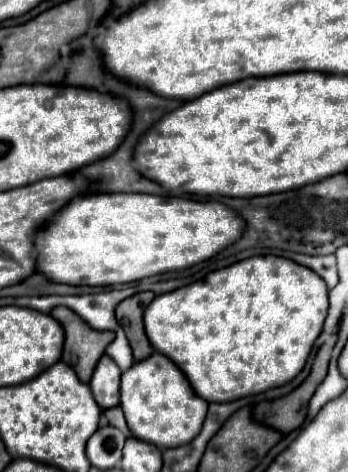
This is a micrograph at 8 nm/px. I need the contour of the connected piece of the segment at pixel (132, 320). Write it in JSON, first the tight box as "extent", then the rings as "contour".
{"extent":[116,292,154,360],"contour":[[[138,292],[138,294],[126,298],[116,308],[116,318],[128,336],[128,342],[134,352],[134,360],[140,360],[144,356],[148,358],[152,354],[152,346],[150,346],[150,342],[144,334],[144,326],[142,326],[144,308],[152,302],[152,298],[154,298],[152,292]]]}

